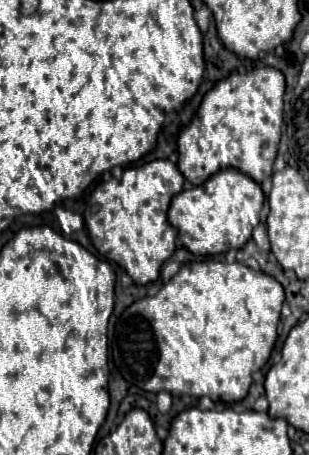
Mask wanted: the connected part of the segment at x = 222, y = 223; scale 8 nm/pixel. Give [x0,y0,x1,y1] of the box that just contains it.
[169,168,261,256]

